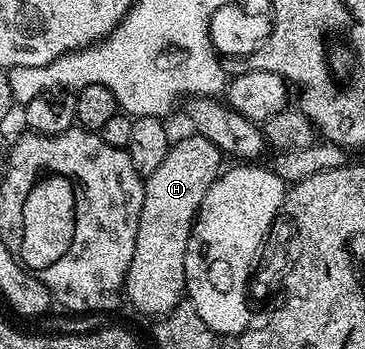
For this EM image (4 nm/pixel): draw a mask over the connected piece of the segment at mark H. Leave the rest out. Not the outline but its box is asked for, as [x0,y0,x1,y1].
[125,135,225,319]

